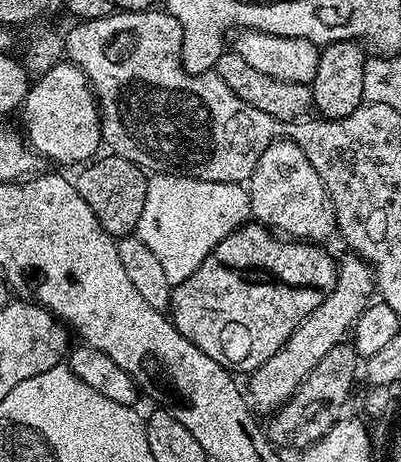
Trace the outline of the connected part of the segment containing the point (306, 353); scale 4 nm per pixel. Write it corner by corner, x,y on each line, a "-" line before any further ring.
352,252
346,254
347,255
343,259
340,258
337,263
335,284
328,292
326,298
299,323
299,326
294,330
294,334
279,348
277,354
274,354
274,357
267,359
262,366
256,368
255,371
249,375
247,379
249,380
248,388
246,384
246,390
251,405
258,412
260,410
264,412
263,414
268,414
276,411
283,405
285,401
296,392
298,386
304,381
305,376
314,370
318,362
320,362
336,344
341,343
347,337
347,334
355,325
357,317
368,307
376,288
375,273
360,256

